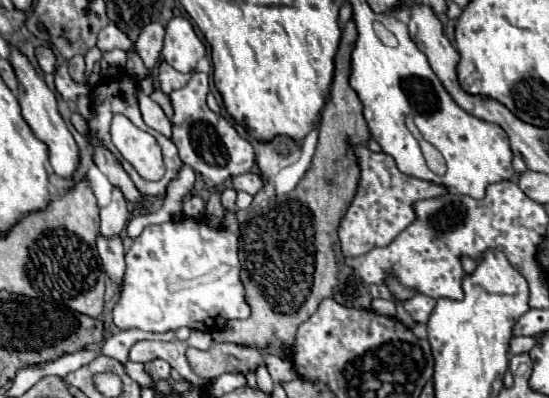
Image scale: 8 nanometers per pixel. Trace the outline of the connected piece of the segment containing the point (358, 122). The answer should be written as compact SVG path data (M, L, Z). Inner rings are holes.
M349 21L343 27L341 43L335 55L335 75L331 93L321 113L317 151L297 189L281 197L269 195L265 189L255 195L251 207L247 209L247 219L239 227L239 259L243 267L241 281L245 285L245 297L251 305L251 317L247 321L229 321L225 329L213 333L215 341L267 347L269 343L281 339L283 345L291 345L297 327L317 311L325 297L349 307L371 309L369 287L363 285L355 271L345 265L337 237L337 227L355 197L359 181L353 145L369 139L363 105L347 81L355 41L357 29L355 23Z

